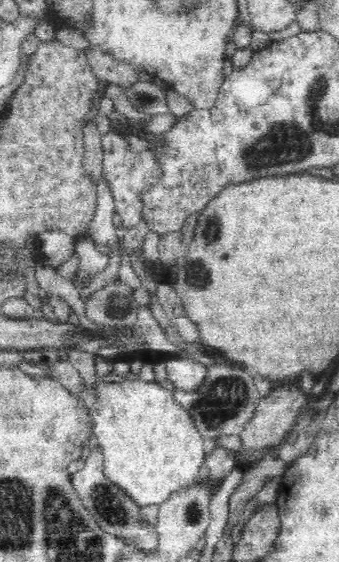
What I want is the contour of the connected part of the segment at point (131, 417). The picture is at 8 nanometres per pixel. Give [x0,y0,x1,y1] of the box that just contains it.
[81,376,207,507]

